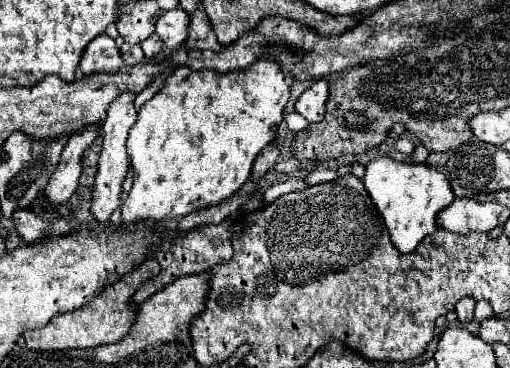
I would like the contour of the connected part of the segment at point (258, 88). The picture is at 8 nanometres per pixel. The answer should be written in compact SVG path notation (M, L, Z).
M262 59L240 73L228 75L192 69L176 69L168 75L164 87L142 105L136 125L130 129L128 155L134 167L134 187L122 203L122 223L158 223L166 217L184 217L232 197L248 181L256 155L274 141L288 97L290 87L276 61Z

